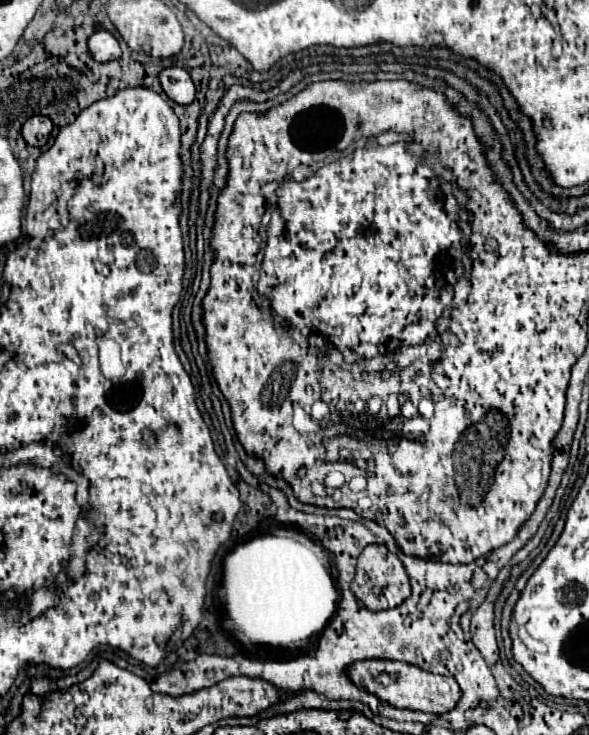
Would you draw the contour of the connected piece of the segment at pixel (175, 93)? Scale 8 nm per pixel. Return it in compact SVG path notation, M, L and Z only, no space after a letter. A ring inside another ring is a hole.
M168 67L160 73L160 81L162 81L162 89L166 91L166 95L172 101L176 101L180 105L190 105L194 101L196 87L184 69Z

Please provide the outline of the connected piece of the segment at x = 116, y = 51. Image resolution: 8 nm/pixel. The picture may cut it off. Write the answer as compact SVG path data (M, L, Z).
M96 31L88 39L88 51L98 63L110 63L120 57L120 45L116 37L108 31Z

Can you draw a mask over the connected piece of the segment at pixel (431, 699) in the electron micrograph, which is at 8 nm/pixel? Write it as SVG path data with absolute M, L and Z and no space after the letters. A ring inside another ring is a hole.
M358 661L358 665L350 669L350 677L354 677L354 681L358 681L358 685L362 685L364 689L370 689L370 693L376 693L378 699L394 707L414 709L414 711L424 711L434 715L452 711L462 697L462 691L454 681L454 677L434 675L430 671L400 661Z

